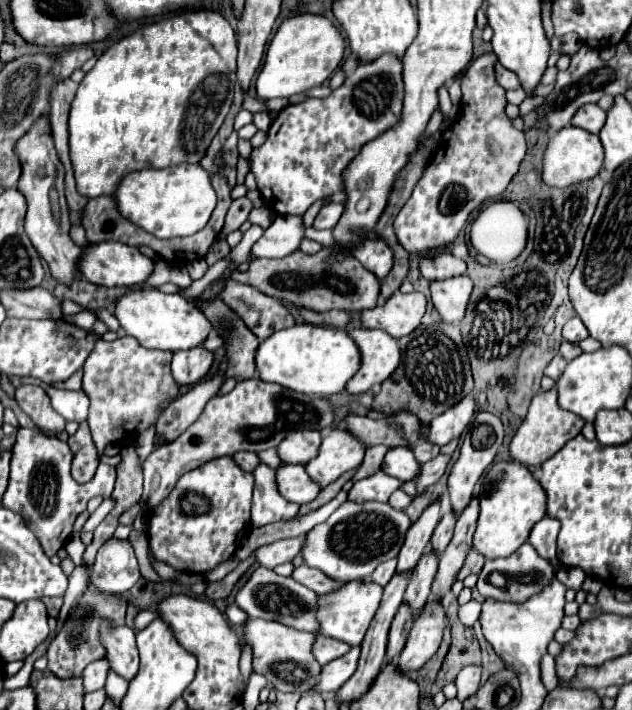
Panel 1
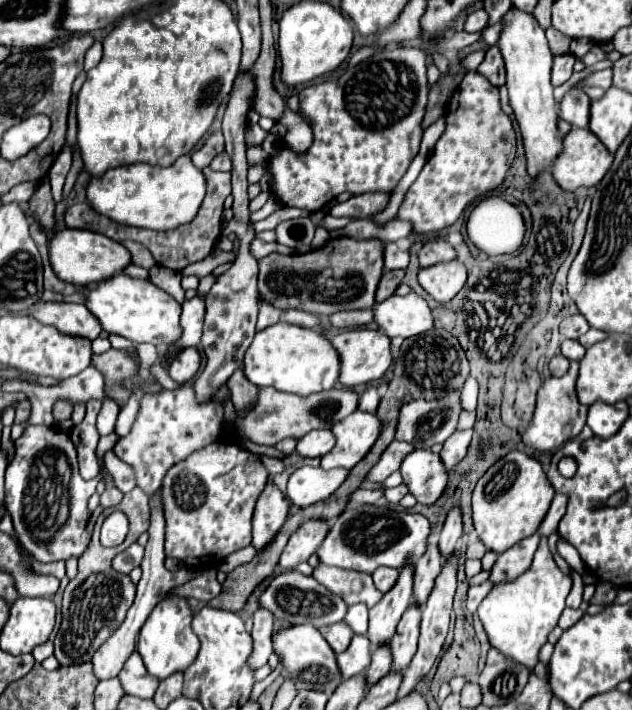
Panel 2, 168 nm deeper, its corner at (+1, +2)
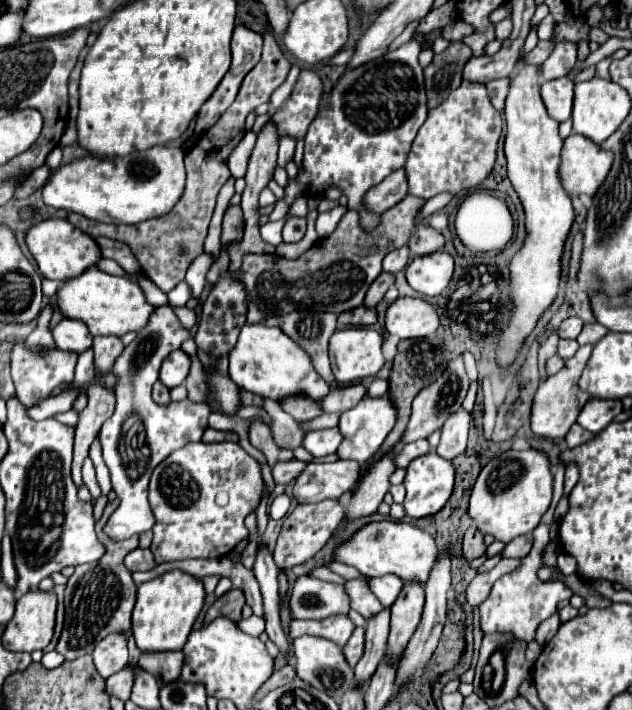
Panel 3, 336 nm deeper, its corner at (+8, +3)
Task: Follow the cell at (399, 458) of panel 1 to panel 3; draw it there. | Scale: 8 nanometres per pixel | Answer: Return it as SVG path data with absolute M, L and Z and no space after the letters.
M437 452L419 456L407 468L407 496L403 508L409 518L425 518L437 514L449 500L455 484L455 468Z

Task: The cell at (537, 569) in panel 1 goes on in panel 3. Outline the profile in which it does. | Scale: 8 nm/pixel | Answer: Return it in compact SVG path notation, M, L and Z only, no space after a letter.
M519 536L507 544L507 548L503 550L503 556L505 558L525 558L531 552L531 546L533 546L531 536Z

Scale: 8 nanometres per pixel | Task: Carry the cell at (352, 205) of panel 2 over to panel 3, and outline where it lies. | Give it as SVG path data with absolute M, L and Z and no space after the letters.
M401 168L391 176L387 176L387 180L383 180L379 186L371 188L371 192L367 192L365 196L365 204L367 208L371 208L371 212L385 212L393 208L397 202L401 202L405 196L407 196L407 174Z

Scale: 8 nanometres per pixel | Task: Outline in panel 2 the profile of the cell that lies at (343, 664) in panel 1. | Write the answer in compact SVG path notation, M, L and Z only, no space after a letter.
M354 635L350 647L336 657L342 679L364 671L370 665L370 641L366 635Z

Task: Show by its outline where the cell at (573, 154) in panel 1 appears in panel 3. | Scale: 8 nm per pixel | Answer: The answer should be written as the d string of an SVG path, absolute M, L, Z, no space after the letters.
M571 134L561 152L561 180L571 196L595 196L613 164L613 152L601 150L585 136Z

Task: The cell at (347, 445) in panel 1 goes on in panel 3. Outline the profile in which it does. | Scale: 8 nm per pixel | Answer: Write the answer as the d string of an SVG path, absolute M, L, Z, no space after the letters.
M365 396L355 408L343 412L341 422L339 422L339 430L343 432L345 440L343 446L339 446L339 456L347 458L347 460L357 460L357 462L369 462L371 456L375 456L383 444L383 440L387 438L387 434L393 430L397 422L397 406L391 400L391 396L379 396L379 398L371 398Z

